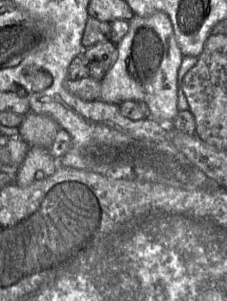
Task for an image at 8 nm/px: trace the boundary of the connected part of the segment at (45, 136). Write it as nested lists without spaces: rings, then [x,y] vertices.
[[[29,111],[24,115],[18,130],[19,135],[30,147],[37,146],[49,149],[60,130],[60,126],[48,115]]]

